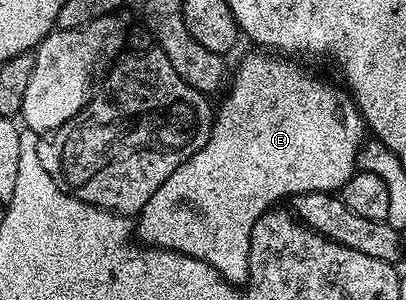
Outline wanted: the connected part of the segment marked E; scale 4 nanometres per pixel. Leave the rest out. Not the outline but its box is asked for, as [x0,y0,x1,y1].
[136,52,368,284]

